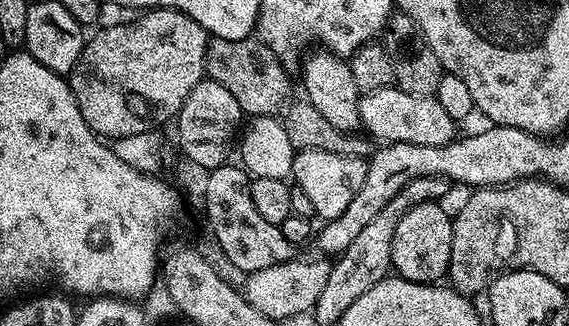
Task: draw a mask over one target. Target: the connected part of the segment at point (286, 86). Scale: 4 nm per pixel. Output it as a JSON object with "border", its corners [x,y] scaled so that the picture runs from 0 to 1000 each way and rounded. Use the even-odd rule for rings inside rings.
{"border":[[[445,110],[429,120],[369,113],[362,129],[360,233],[387,255],[387,267],[402,279],[408,304],[422,316],[427,350],[441,362],[487,350],[511,294],[508,291],[511,227],[469,138]]]}

